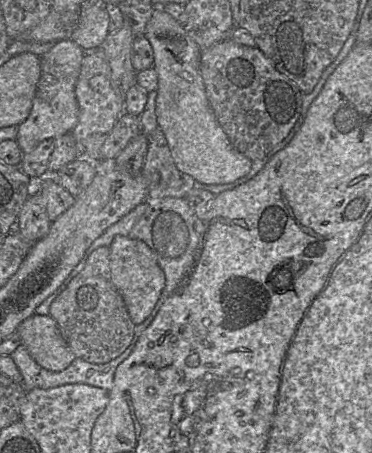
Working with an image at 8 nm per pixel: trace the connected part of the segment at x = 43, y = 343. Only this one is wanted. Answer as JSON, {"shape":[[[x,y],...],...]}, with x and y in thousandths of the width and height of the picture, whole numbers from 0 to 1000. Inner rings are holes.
{"shape":[[[89,693],[54,713],[43,735],[86,790],[126,817],[167,819],[204,788],[132,695]]]}

